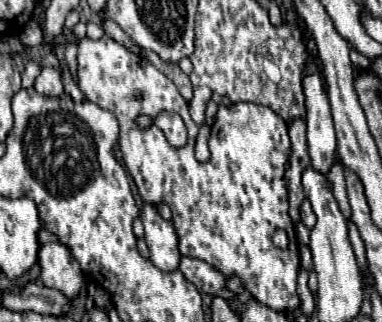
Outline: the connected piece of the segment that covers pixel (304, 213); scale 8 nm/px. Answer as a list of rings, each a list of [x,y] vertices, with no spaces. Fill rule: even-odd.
[[[305,199],[303,201],[303,205],[301,205],[301,221],[309,227],[309,229],[313,229],[313,225],[317,223],[317,217],[315,217],[315,213],[313,213],[313,209],[311,209],[311,203]]]

